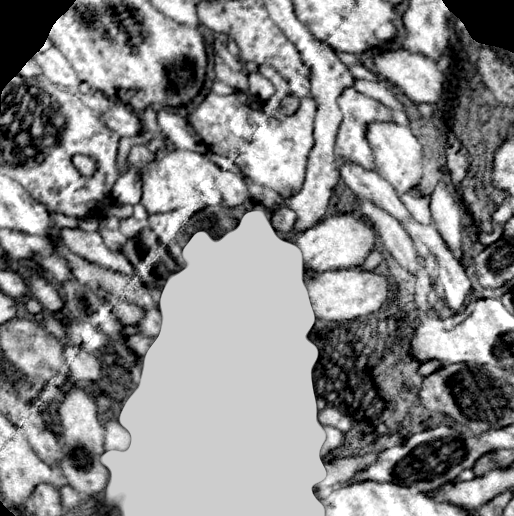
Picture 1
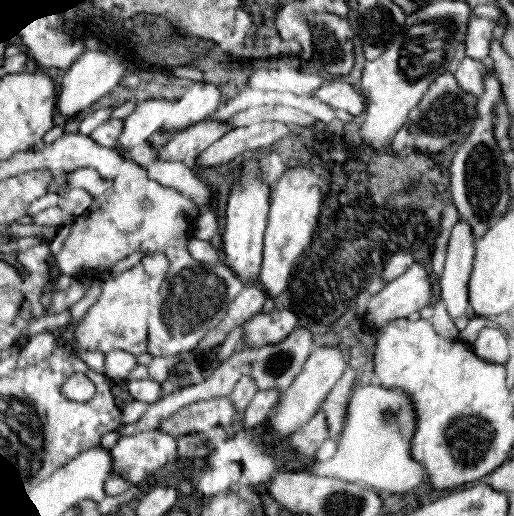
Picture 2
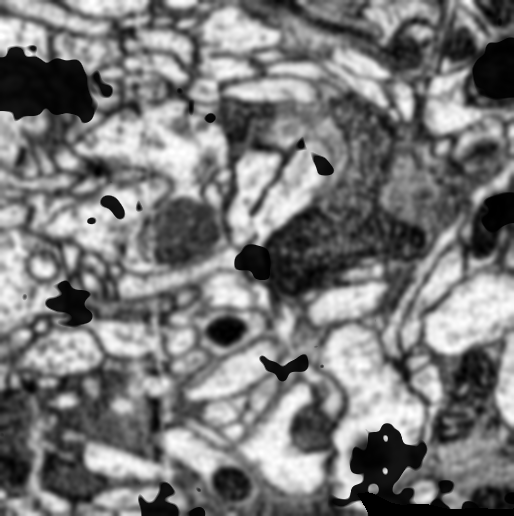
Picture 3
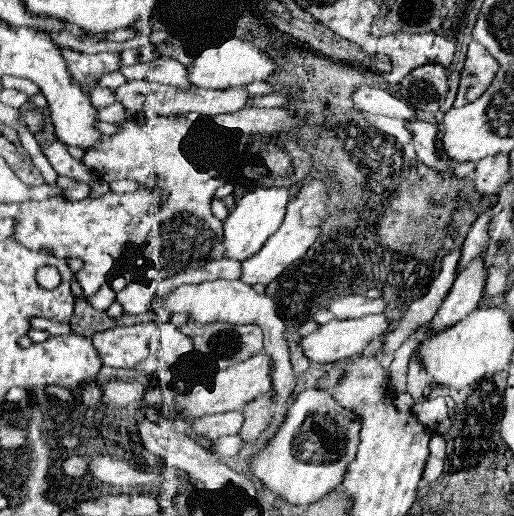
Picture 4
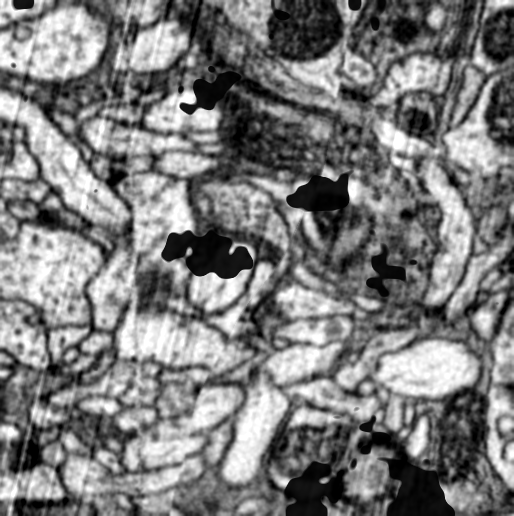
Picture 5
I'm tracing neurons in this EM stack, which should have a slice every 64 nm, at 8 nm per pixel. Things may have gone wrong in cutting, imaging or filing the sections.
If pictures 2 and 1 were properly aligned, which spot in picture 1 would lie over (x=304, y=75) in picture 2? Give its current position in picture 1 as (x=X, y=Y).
(x=462, y=250)

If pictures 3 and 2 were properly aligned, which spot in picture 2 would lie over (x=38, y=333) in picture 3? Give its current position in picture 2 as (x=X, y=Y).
(x=103, y=451)

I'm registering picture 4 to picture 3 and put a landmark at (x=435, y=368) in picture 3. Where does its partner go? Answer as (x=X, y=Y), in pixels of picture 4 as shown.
(x=445, y=401)

